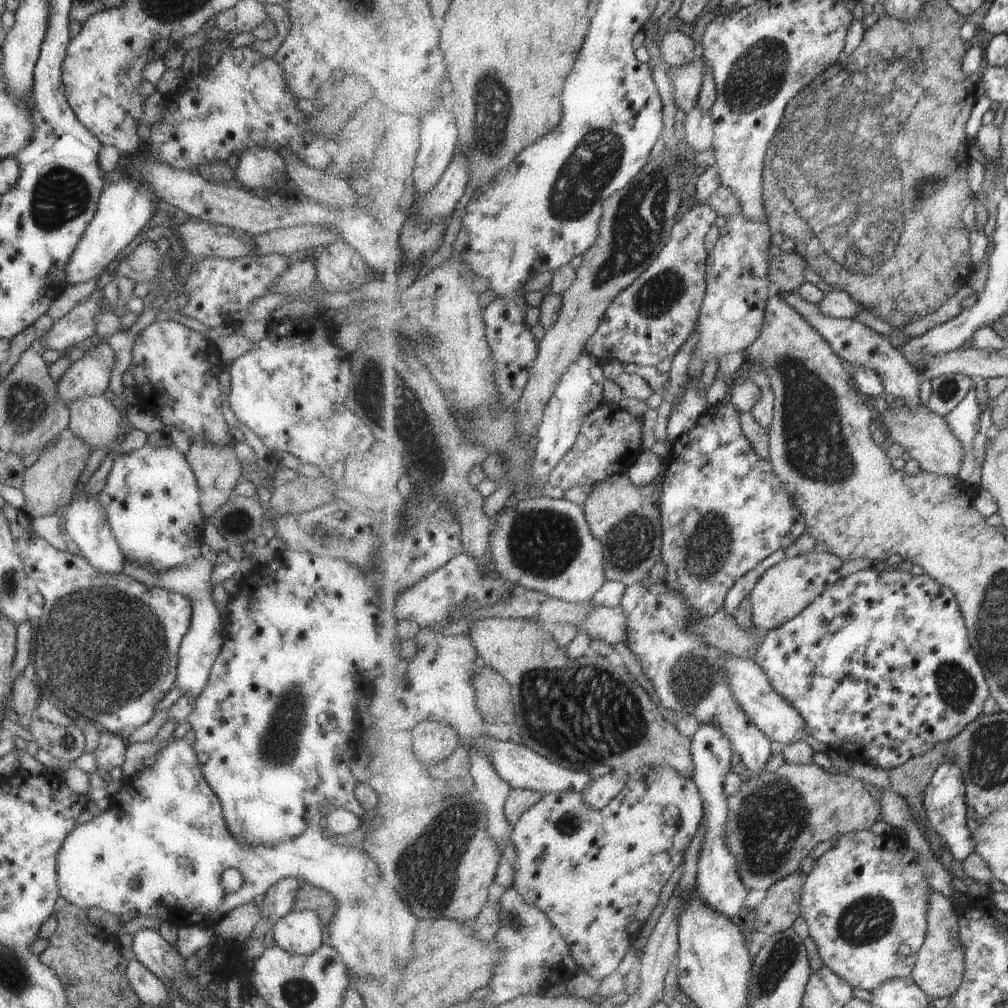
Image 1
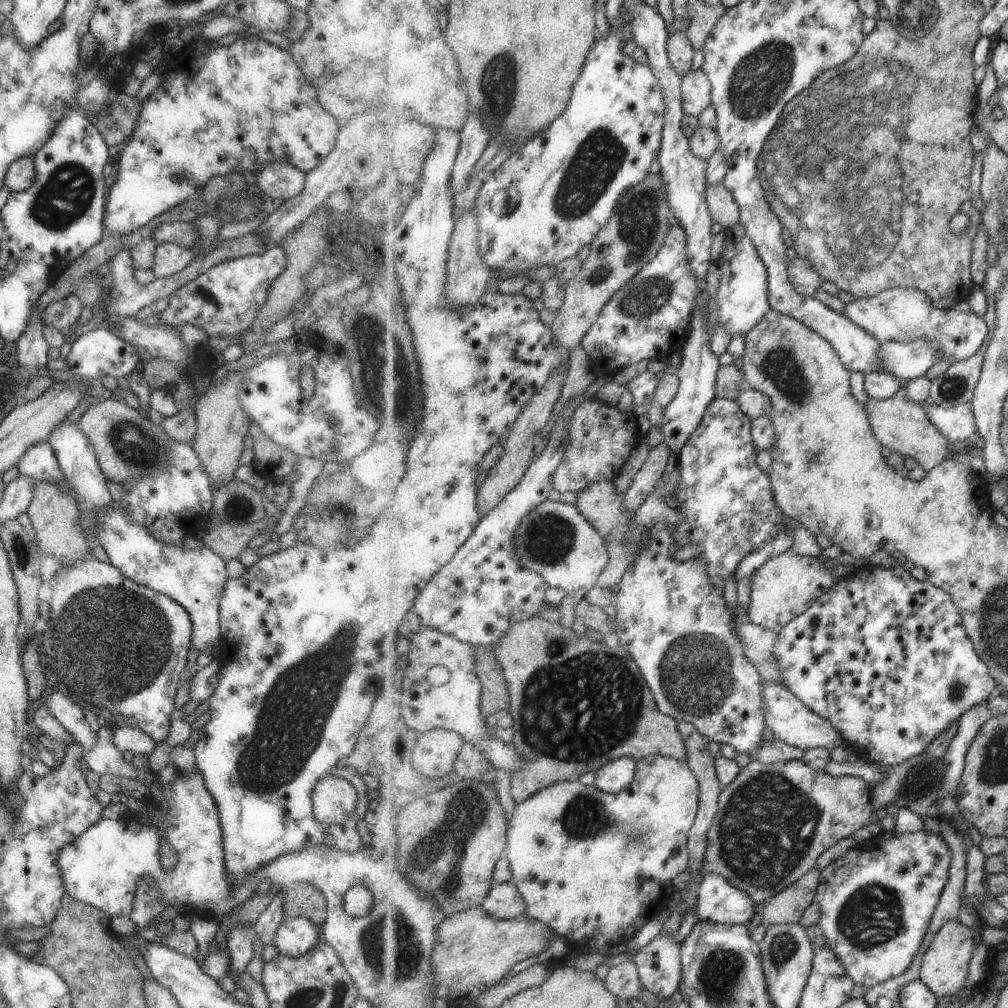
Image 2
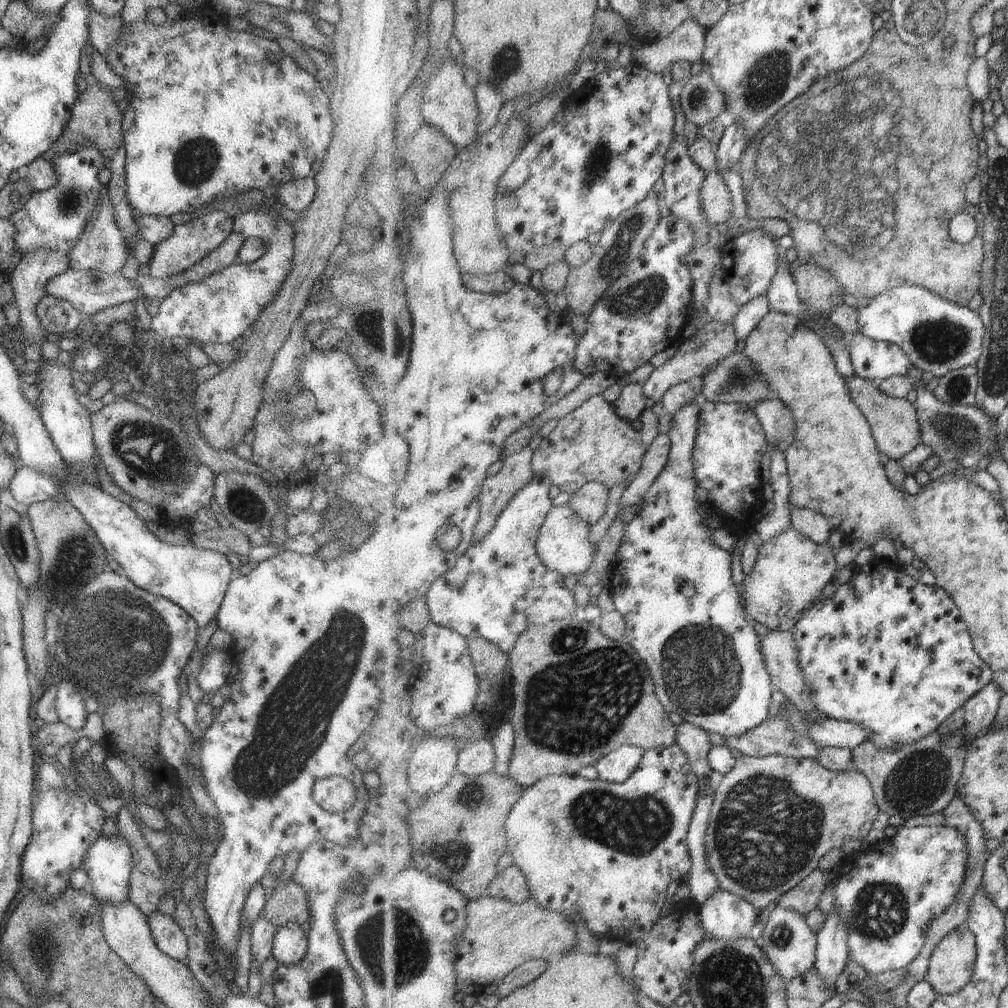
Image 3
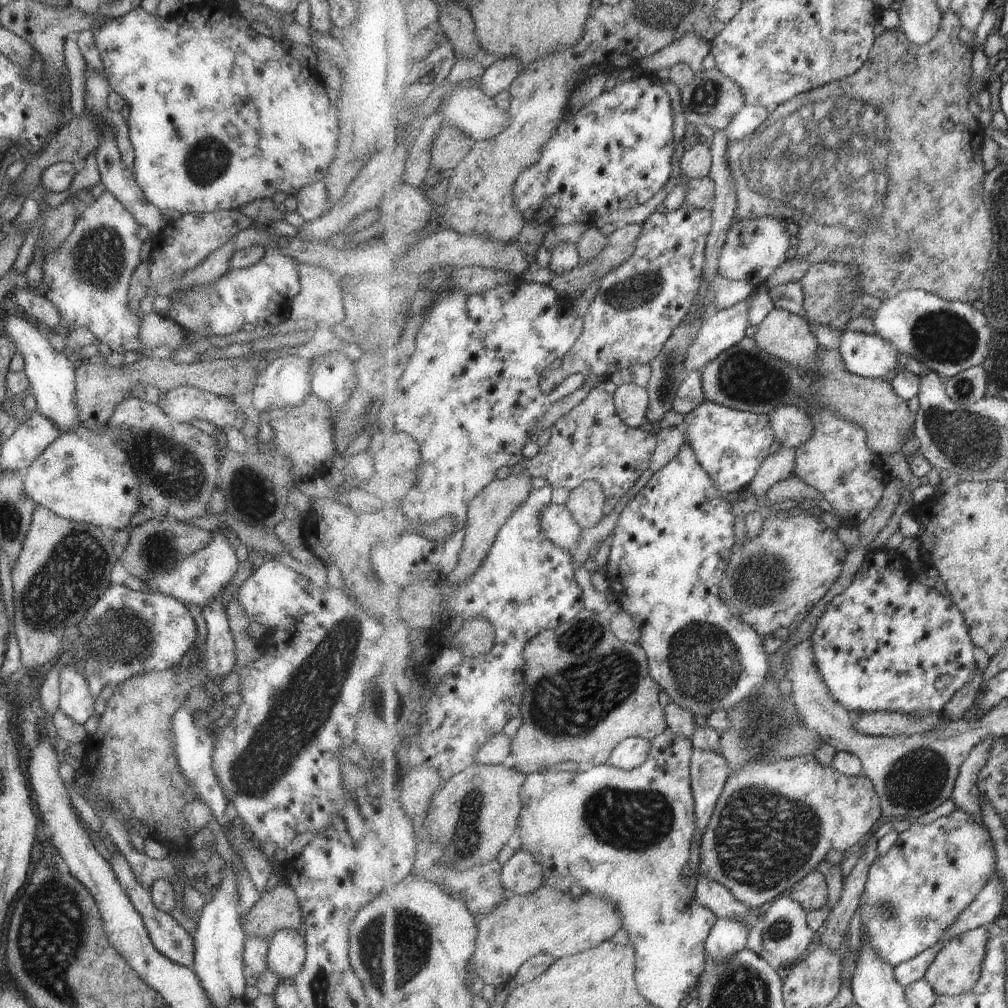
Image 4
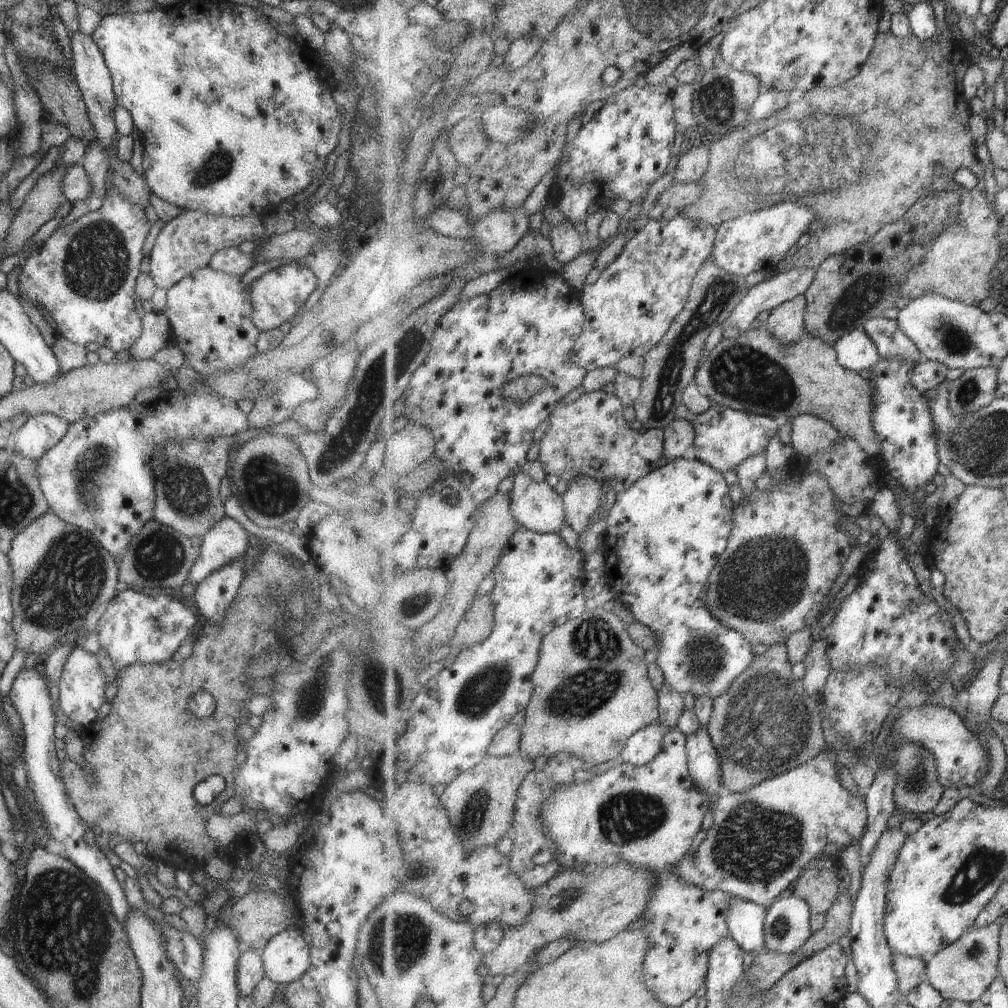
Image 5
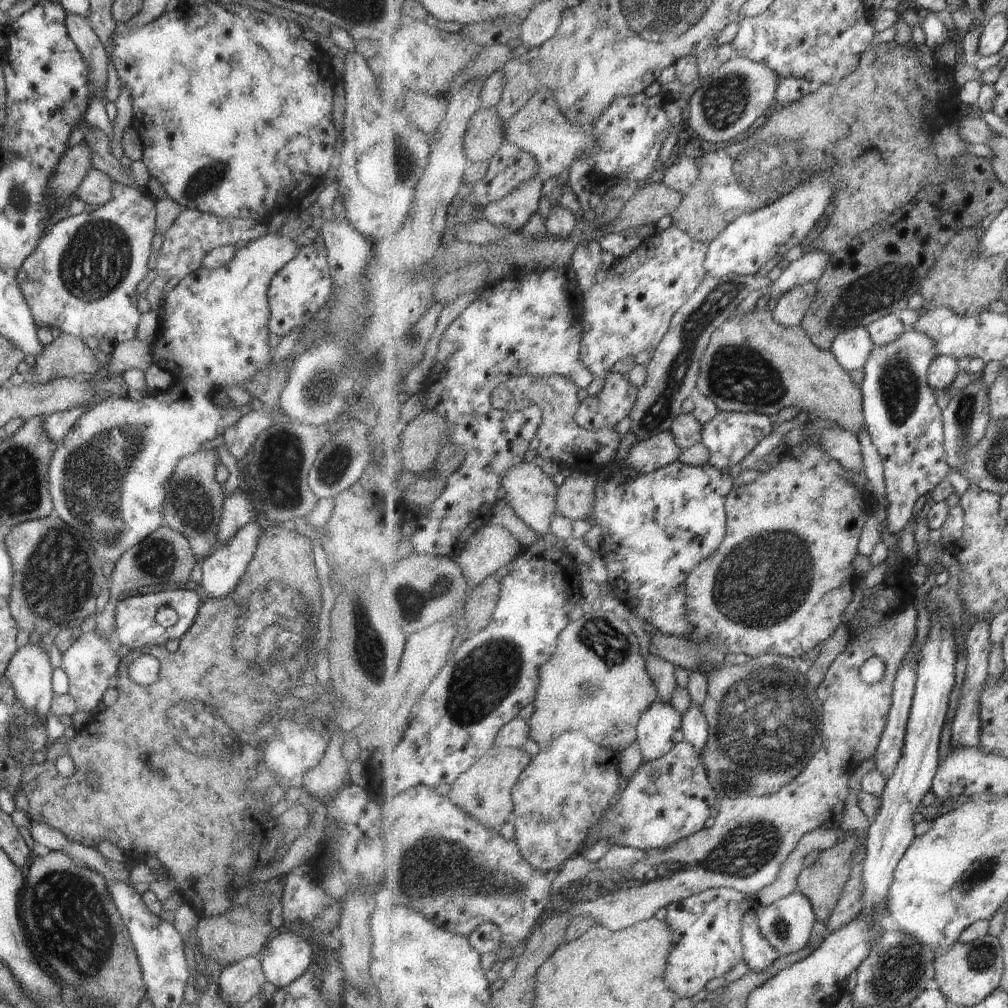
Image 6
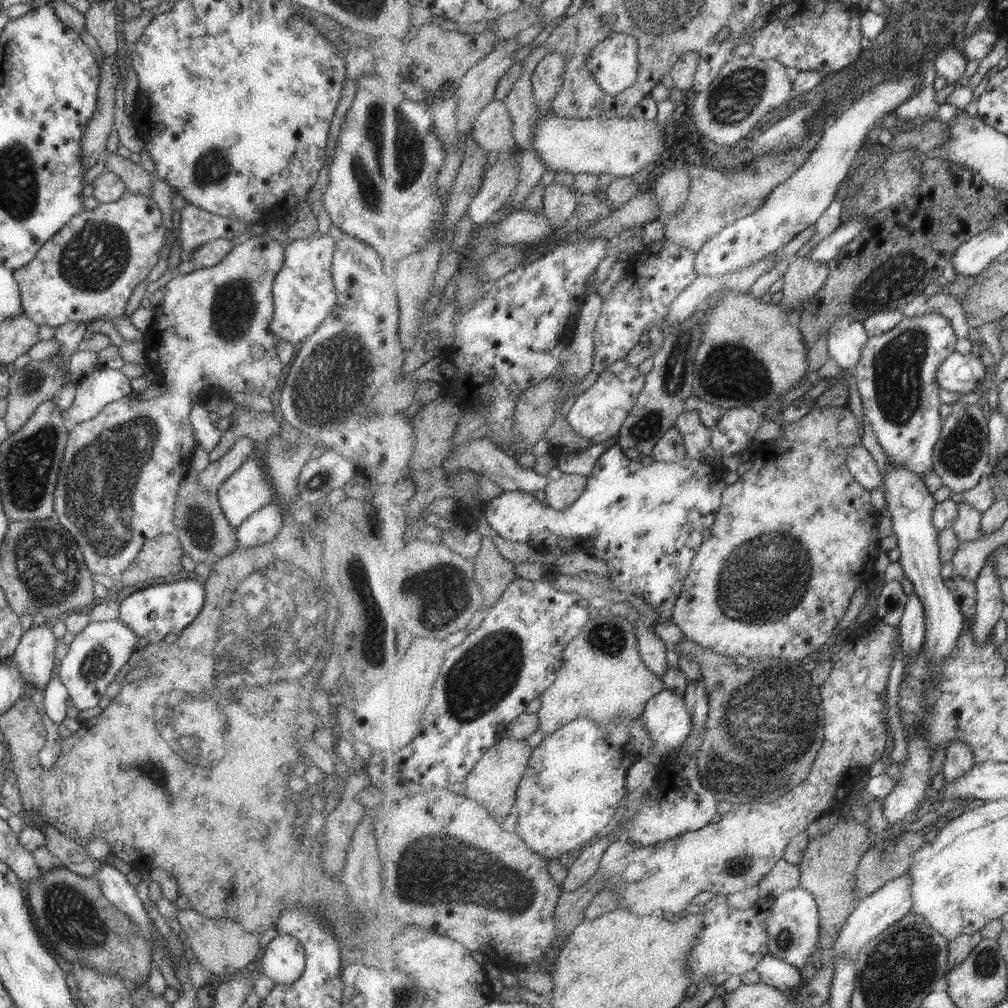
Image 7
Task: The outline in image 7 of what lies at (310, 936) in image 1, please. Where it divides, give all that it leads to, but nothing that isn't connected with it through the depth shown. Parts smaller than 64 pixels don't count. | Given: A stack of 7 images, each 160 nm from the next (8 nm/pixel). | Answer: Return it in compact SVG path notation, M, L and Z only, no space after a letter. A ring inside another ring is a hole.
M277 935L268 942L262 953L255 965L275 984L288 985L301 976L304 950L294 936Z

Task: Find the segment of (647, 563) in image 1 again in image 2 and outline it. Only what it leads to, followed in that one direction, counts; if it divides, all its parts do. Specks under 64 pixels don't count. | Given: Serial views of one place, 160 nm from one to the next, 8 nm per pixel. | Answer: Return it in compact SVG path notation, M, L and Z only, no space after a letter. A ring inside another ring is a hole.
M614 481L591 483L577 494L575 506L598 529L603 536L603 540L607 540L607 546L610 549L611 560L607 568L602 572L602 575L599 576L597 587L612 590L618 587L619 583L622 582L623 575L626 574L627 568L634 565L639 549L646 545L650 539L648 536L649 529L646 527L639 527L633 531L629 530L629 520L631 520L633 513L626 511L623 499L624 495L618 492Z

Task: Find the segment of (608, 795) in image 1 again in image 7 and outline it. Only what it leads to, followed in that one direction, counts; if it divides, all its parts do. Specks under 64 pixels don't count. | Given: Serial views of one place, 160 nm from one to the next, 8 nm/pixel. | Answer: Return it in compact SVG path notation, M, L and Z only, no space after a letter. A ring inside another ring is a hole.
M667 688L647 703L643 718L655 741L655 760L667 756L673 748L679 748L694 724L685 697Z

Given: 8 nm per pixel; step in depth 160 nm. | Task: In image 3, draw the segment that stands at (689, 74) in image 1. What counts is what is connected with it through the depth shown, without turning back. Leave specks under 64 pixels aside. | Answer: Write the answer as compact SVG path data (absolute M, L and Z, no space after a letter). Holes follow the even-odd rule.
M700 71L684 83L680 104L687 120L700 129L725 112L725 97L712 73Z

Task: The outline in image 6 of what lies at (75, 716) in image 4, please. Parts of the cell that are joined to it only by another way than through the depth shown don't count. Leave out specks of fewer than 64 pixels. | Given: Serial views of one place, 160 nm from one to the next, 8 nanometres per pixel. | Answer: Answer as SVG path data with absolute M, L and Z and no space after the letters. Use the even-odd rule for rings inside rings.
M95 631L81 633L75 642L61 654L60 668L68 678L67 693L75 705L75 711L91 712L99 701L101 694L109 686L109 678L118 670L117 650L119 644L113 636L102 638Z

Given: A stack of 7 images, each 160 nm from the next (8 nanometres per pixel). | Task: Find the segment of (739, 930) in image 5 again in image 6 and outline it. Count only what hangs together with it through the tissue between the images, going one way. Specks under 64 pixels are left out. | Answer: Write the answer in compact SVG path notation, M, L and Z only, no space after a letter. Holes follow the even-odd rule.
M759 912L744 916L742 943L744 944L745 962L749 969L764 971L772 967L781 954L761 934L758 918Z

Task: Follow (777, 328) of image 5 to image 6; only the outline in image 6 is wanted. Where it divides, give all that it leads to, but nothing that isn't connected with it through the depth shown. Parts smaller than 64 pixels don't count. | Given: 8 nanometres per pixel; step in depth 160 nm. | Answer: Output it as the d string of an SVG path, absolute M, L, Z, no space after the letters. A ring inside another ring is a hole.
M807 281L794 286L777 298L772 316L784 327L799 326L817 295L818 281Z

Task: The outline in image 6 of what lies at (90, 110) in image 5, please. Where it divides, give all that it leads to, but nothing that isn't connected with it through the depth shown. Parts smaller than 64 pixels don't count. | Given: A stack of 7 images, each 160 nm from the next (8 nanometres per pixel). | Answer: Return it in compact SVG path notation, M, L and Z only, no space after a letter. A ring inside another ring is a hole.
M67 13L64 16L64 25L69 38L76 44L87 65L91 98L96 90L104 90L106 86L108 54L84 16Z

